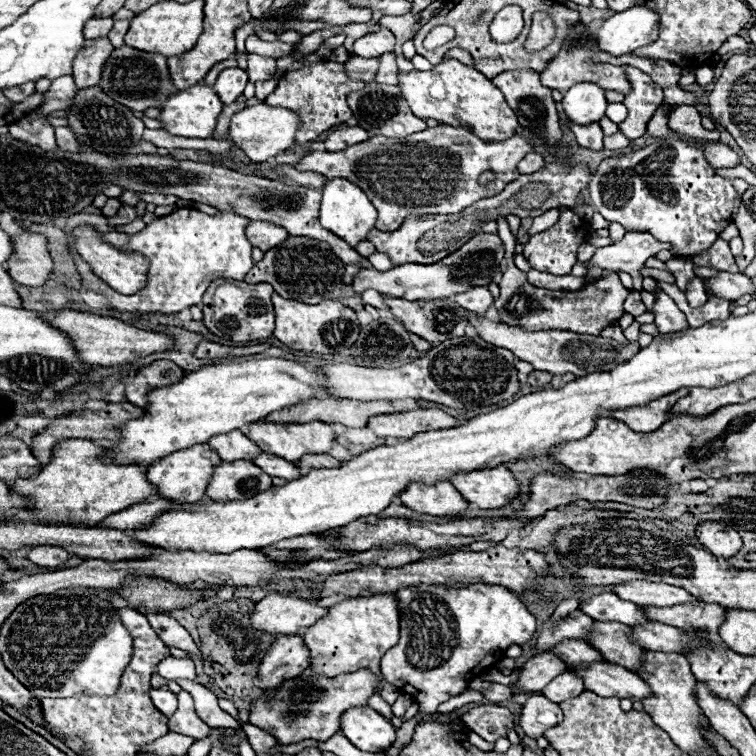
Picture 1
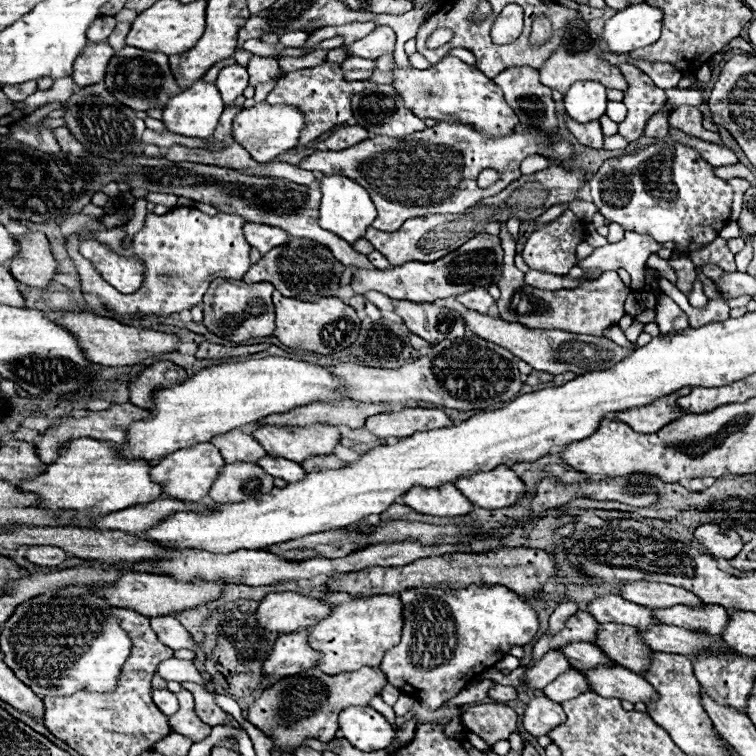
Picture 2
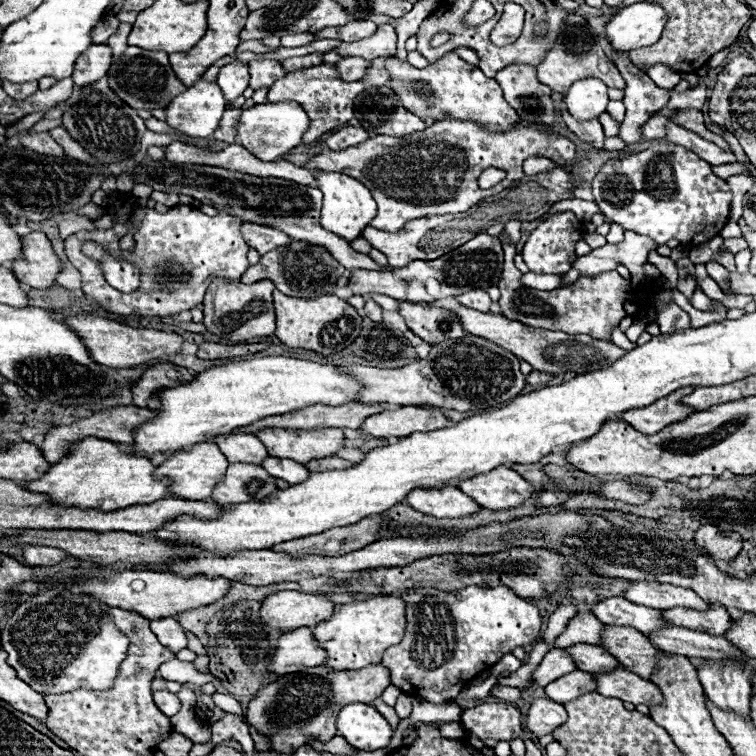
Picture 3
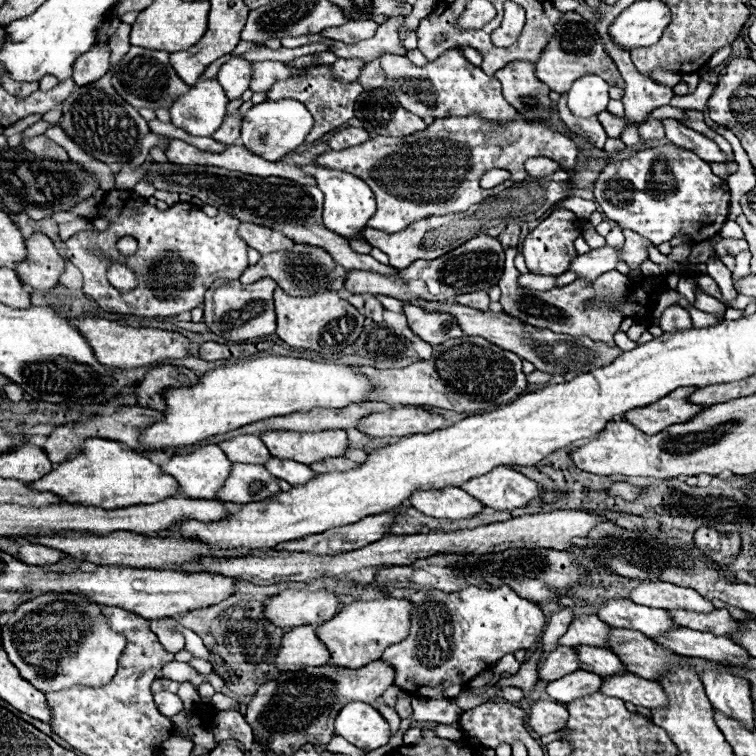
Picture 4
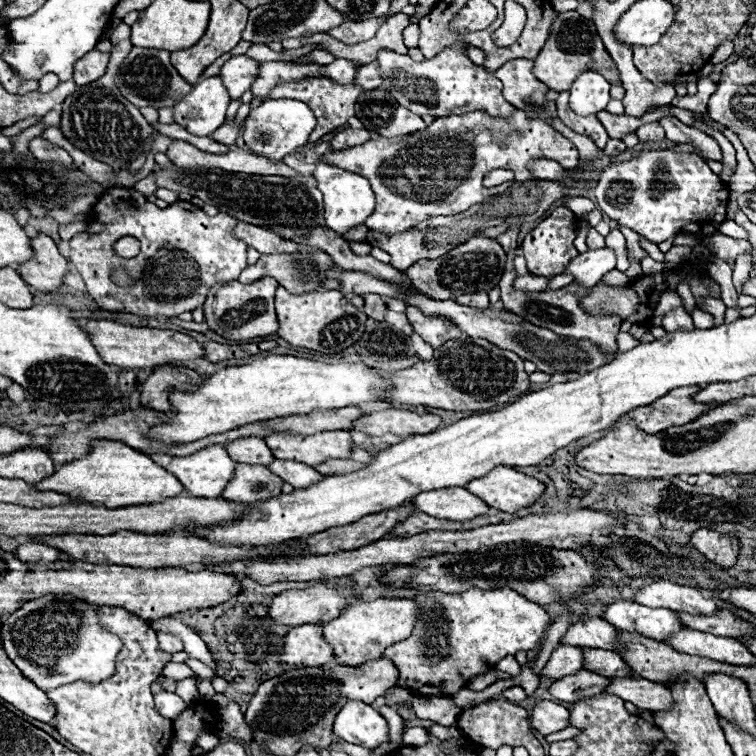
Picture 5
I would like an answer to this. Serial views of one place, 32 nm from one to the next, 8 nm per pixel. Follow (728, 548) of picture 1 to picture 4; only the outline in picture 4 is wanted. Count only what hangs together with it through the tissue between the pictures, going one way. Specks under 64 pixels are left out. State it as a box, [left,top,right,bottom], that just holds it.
[694,526,742,564]

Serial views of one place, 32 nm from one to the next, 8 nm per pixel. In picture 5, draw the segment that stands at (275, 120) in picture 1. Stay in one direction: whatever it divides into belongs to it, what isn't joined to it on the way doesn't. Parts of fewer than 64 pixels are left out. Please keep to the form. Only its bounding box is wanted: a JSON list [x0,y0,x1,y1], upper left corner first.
[244,98,316,160]

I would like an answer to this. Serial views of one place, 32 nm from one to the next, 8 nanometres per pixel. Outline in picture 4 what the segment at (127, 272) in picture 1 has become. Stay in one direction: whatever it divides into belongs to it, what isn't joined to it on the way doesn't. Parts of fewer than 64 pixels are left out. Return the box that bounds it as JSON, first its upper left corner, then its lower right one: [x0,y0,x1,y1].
[108,266,136,290]

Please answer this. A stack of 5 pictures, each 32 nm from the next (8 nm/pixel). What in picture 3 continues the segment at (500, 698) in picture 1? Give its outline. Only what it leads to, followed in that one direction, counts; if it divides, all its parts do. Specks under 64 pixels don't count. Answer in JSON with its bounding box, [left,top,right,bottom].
[492,686,520,702]

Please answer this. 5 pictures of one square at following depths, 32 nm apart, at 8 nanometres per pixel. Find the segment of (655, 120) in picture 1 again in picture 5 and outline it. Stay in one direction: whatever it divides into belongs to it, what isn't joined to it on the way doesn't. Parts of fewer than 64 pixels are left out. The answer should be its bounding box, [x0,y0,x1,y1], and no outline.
[636,122,664,142]

